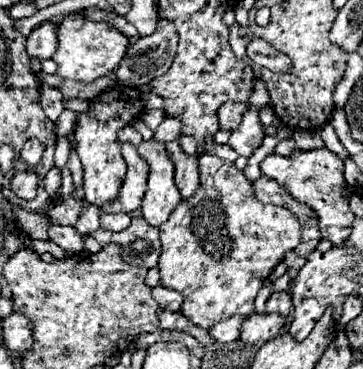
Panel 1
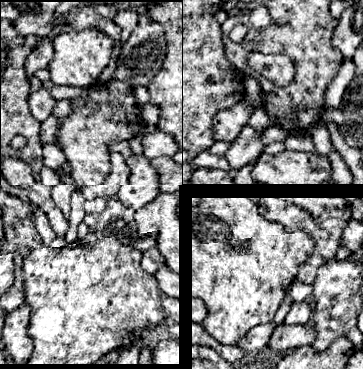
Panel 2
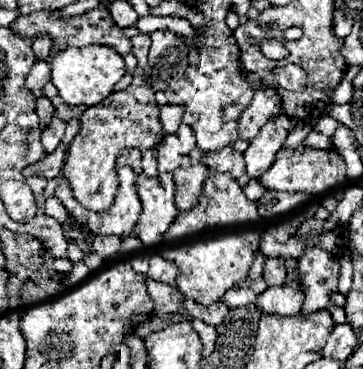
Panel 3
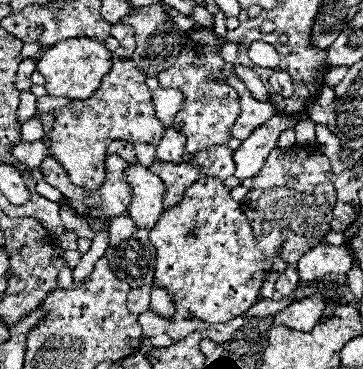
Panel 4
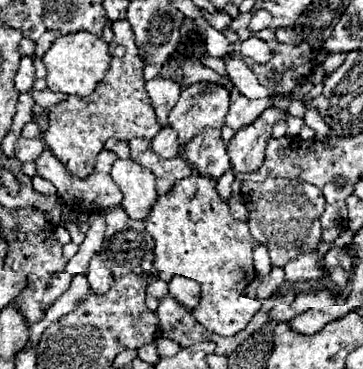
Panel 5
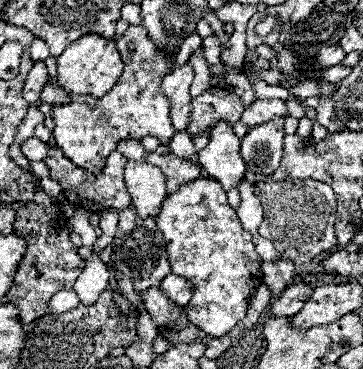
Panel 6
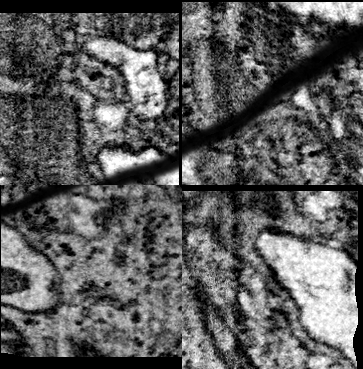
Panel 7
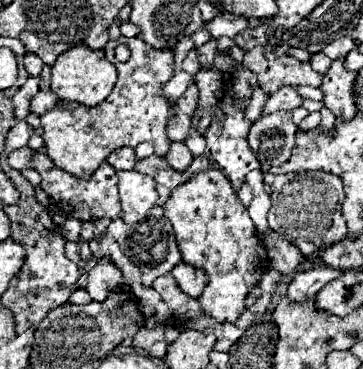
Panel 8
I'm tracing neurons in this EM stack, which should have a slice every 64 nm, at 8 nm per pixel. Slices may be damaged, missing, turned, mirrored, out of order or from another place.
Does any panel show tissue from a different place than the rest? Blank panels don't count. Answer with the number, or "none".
7

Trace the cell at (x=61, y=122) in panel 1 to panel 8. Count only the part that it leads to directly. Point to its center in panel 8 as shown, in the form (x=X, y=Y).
(x=20, y=159)

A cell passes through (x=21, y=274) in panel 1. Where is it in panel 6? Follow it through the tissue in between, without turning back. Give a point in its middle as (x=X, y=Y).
(x=61, y=352)

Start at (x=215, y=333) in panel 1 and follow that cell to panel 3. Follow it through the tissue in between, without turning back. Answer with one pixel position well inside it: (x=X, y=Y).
(x=244, y=296)

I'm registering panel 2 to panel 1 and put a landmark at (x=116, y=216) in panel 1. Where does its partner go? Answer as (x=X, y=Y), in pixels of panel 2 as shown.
(x=98, y=199)

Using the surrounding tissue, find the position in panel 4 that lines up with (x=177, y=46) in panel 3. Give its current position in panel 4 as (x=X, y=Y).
(x=165, y=32)

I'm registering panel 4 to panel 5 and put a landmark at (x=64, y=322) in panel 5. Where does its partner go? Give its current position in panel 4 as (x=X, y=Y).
(x=50, y=327)

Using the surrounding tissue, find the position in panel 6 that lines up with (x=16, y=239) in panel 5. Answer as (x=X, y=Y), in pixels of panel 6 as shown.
(x=27, y=239)

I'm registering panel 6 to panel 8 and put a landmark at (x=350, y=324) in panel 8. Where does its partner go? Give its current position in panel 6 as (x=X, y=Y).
(x=341, y=333)

